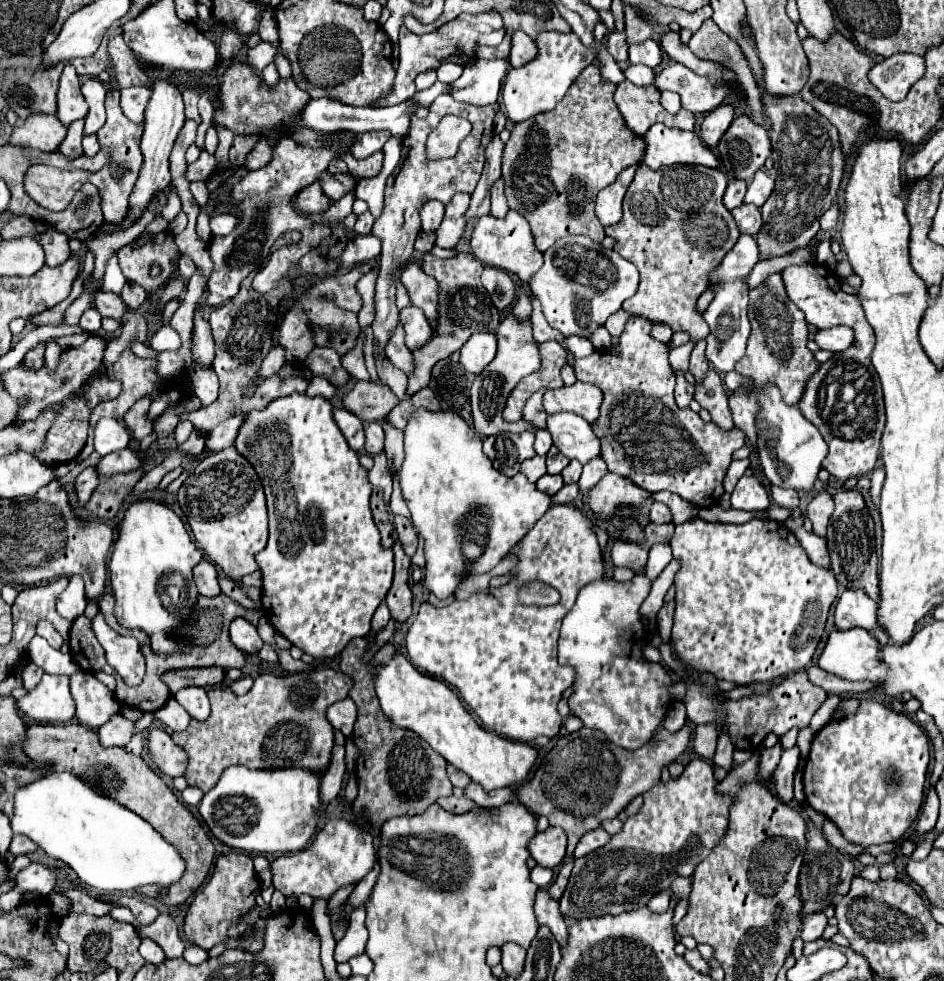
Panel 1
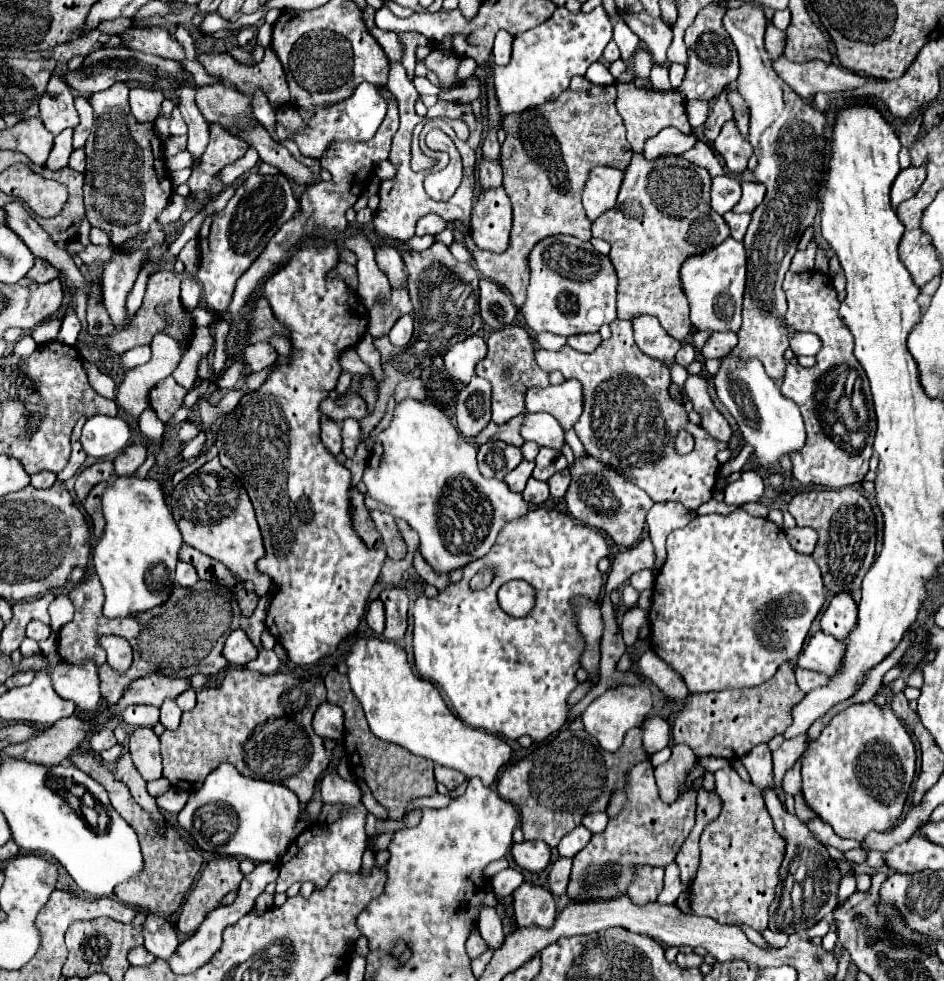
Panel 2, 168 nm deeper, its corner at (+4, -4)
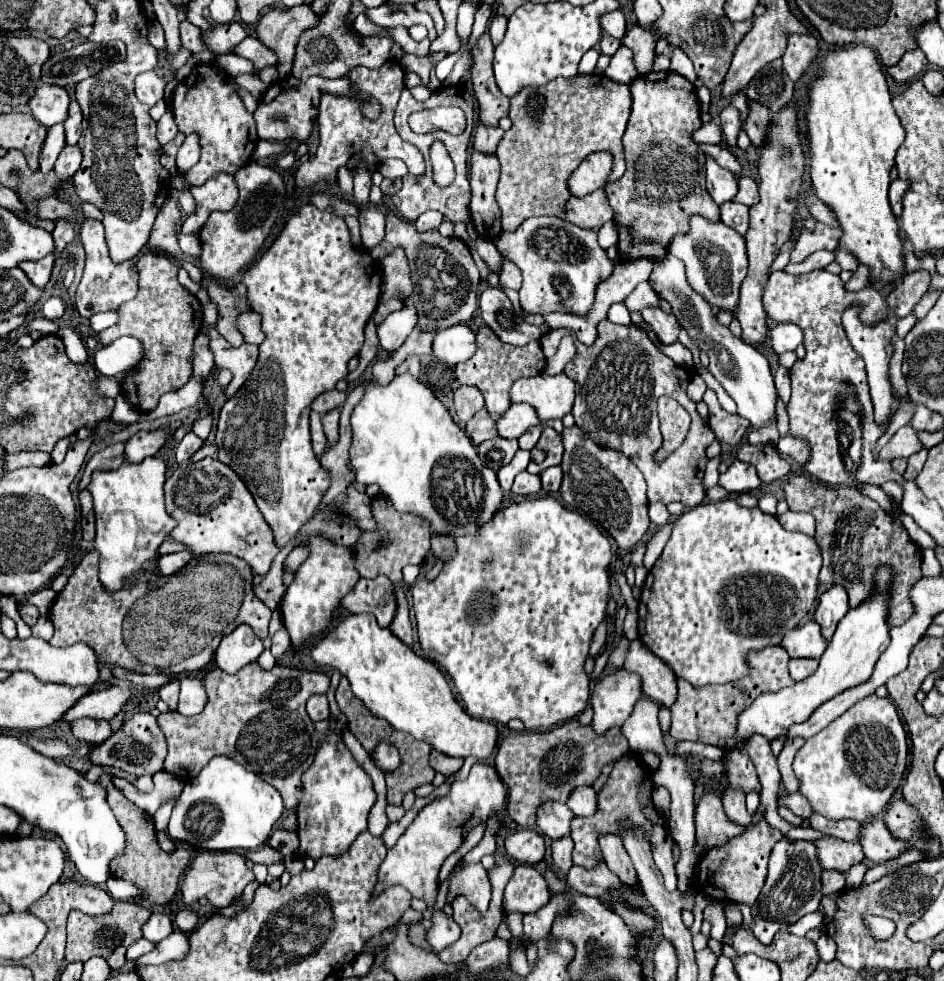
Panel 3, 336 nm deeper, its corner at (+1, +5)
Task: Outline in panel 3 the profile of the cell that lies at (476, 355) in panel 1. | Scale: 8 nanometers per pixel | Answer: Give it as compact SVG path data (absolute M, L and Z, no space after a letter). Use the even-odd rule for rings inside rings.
M459 323L449 329L441 329L433 339L433 355L445 363L457 365L467 361L475 353L475 333Z

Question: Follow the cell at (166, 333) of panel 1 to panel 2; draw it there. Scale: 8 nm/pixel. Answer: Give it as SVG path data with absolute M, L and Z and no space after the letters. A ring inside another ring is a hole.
M136 346L136 348L132 348L132 350L128 350L128 352L122 354L120 366L126 368L126 370L130 370L130 368L134 368L134 366L146 364L150 358L152 358L150 346Z

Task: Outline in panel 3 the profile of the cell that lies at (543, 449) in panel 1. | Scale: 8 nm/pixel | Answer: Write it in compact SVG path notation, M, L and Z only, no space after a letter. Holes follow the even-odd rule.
M533 425L533 427L529 427L529 429L527 429L519 439L517 439L517 441L519 441L519 447L531 451L531 449L535 447L535 443L539 441L541 431L543 431L543 425Z

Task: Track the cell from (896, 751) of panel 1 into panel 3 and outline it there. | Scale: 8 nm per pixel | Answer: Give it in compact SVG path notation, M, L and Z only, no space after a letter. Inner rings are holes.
M869 695L849 707L839 719L829 723L817 735L809 737L805 745L797 751L793 761L793 771L799 779L799 793L807 797L811 809L827 819L873 819L883 813L891 795L899 787L903 773L907 769L907 733L901 725L895 705L891 699L879 699Z

